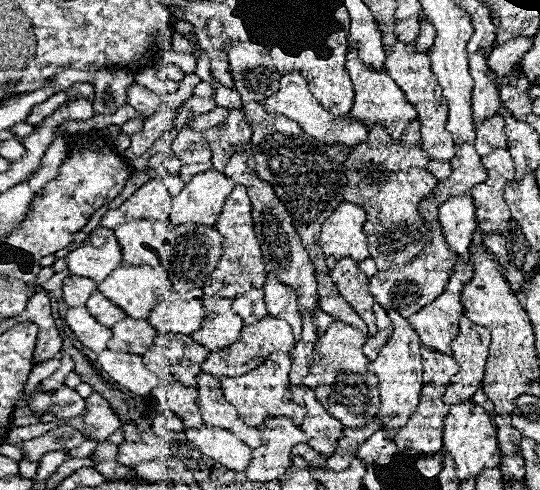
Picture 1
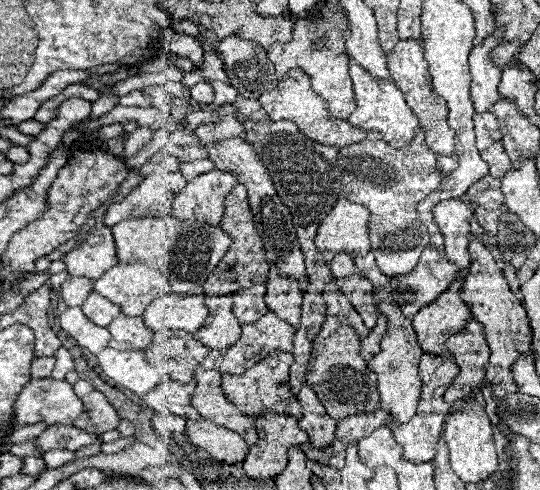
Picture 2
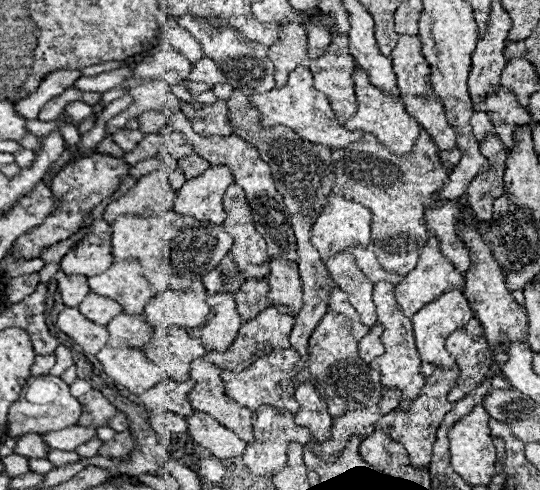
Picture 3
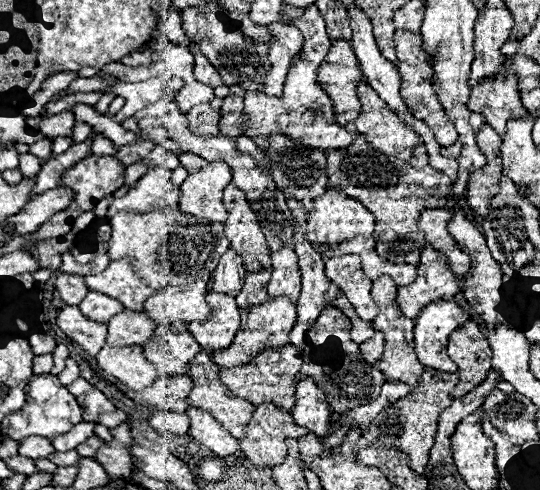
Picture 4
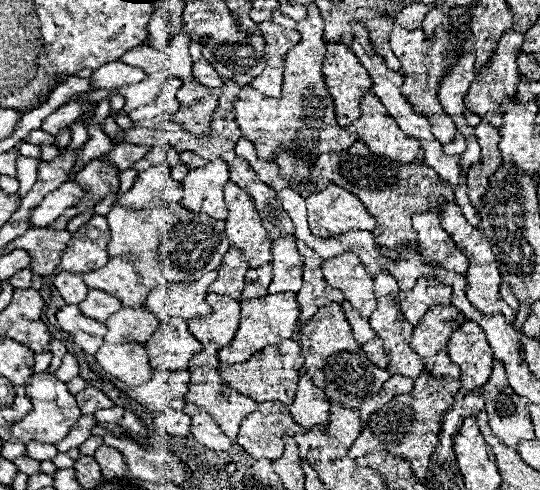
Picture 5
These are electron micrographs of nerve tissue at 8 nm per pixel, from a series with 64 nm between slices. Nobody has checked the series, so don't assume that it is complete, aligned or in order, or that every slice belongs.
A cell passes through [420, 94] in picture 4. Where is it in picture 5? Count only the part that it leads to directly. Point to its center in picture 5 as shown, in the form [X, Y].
[423, 61]

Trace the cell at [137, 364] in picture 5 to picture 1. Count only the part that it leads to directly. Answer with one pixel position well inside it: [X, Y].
[128, 370]

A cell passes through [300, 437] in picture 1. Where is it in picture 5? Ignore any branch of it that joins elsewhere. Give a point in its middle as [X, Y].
[262, 434]

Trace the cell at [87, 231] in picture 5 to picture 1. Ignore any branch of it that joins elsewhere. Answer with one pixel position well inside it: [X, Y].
[101, 255]

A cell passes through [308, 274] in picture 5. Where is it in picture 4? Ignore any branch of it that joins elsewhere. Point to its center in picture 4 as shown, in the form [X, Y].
[318, 292]

